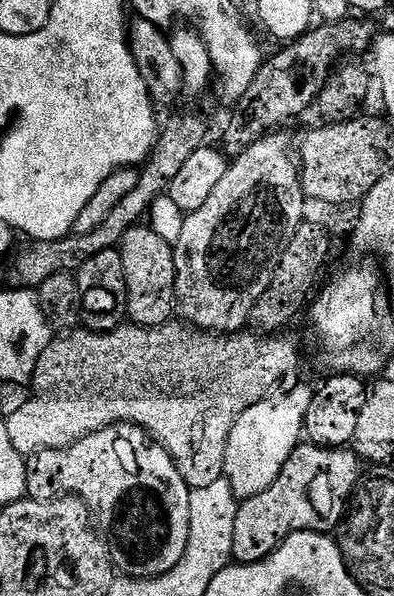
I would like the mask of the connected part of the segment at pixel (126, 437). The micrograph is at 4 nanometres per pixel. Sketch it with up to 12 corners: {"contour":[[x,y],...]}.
{"contour":[[119,422],[32,454],[27,497],[83,499],[116,567],[159,578],[189,544],[171,453]]}

